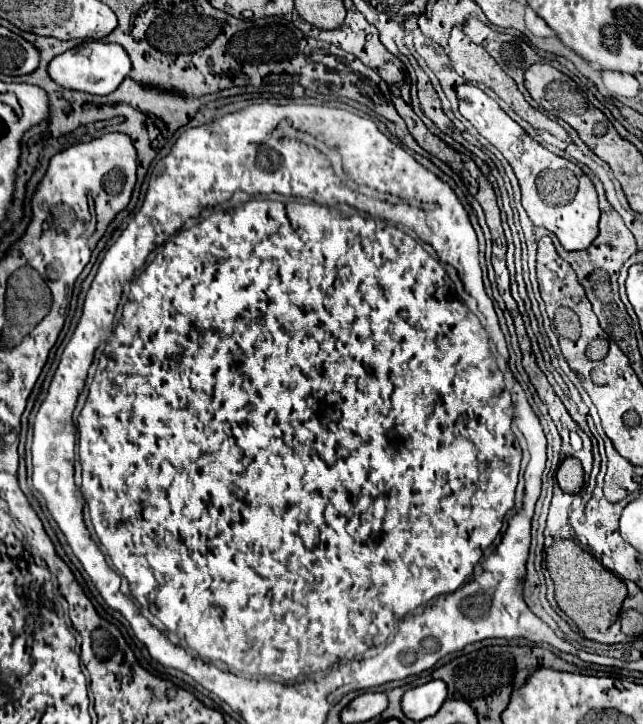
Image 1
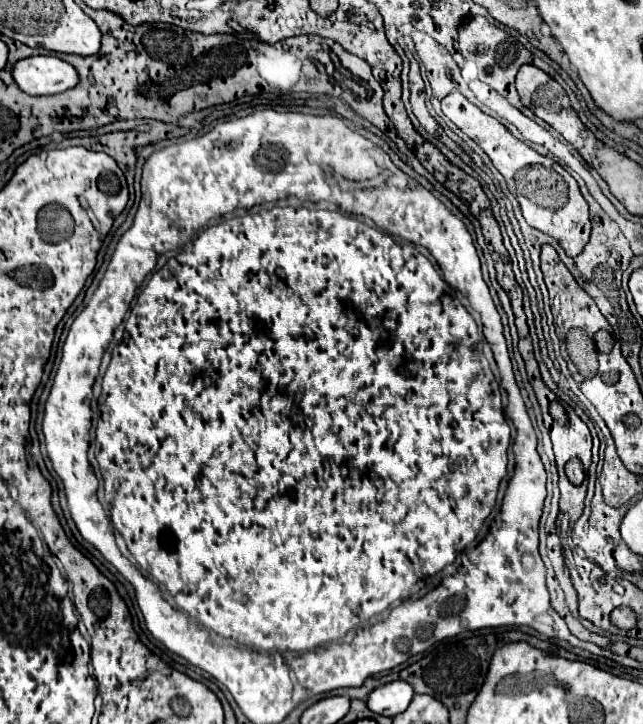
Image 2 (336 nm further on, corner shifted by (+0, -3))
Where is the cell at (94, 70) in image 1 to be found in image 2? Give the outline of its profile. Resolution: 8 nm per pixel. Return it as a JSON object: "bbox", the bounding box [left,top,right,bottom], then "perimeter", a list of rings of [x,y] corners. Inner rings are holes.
{"bbox":[13,57,79,95],"perimeter":[[[27,57],[13,65],[13,79],[27,95],[55,95],[79,83],[77,71],[57,57]]]}

